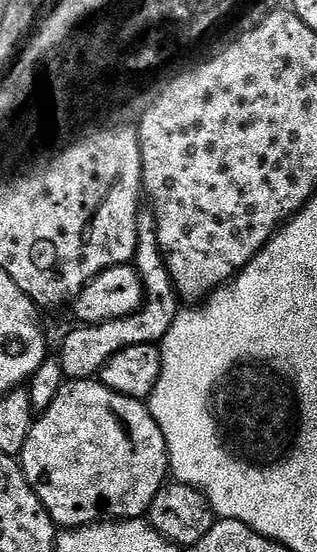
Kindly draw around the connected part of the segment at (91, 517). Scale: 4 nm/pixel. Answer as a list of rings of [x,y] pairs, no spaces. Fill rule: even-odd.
[[[76,379],[61,384],[56,398],[43,410],[41,417],[44,418],[33,424],[18,460],[32,490],[40,496],[57,526],[69,530],[105,519],[140,519],[153,508],[151,505],[164,480],[170,477],[168,444],[162,435],[162,427],[158,427],[143,400],[124,397],[102,383],[95,385],[92,379]]]

